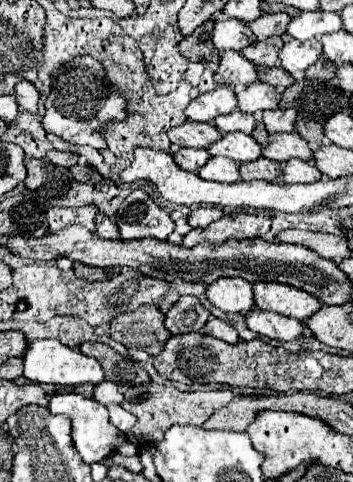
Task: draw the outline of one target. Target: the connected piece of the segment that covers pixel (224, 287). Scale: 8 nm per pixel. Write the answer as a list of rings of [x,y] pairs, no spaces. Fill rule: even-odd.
[[[240,277],[232,279],[218,279],[216,283],[206,287],[206,299],[226,311],[226,313],[240,313],[254,309],[254,297],[252,297],[252,283]]]

